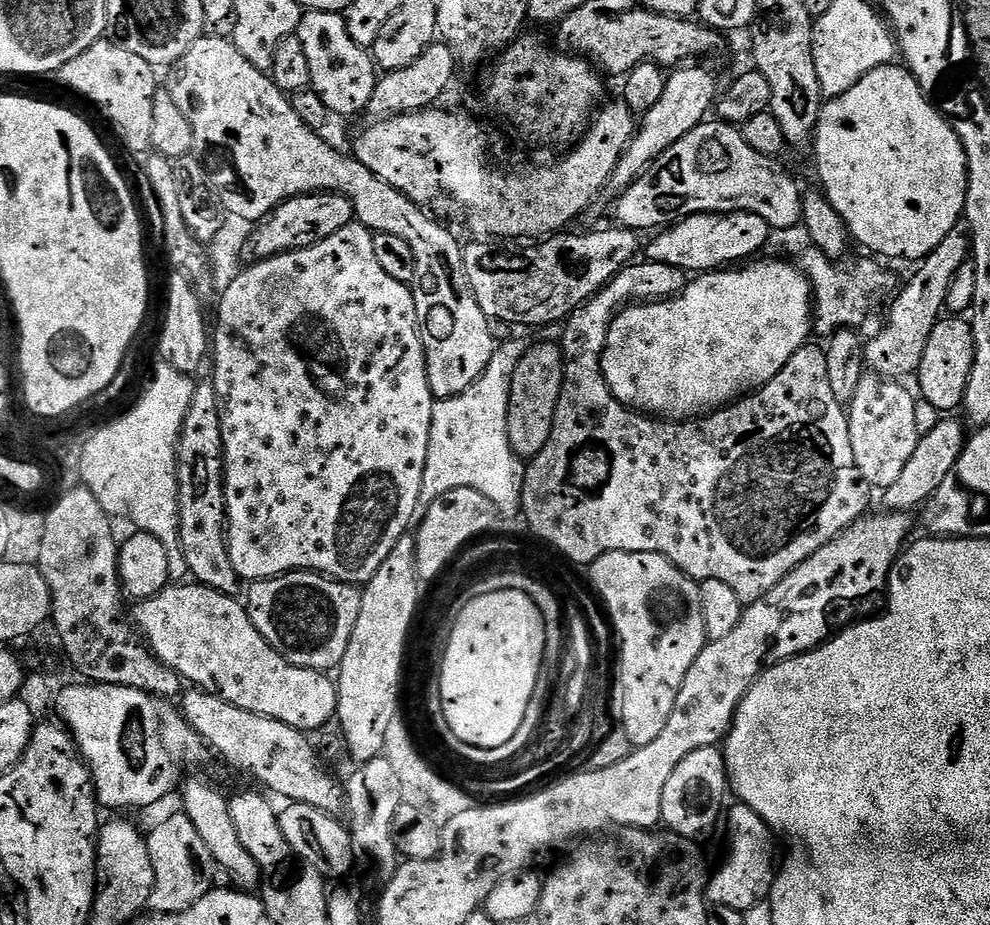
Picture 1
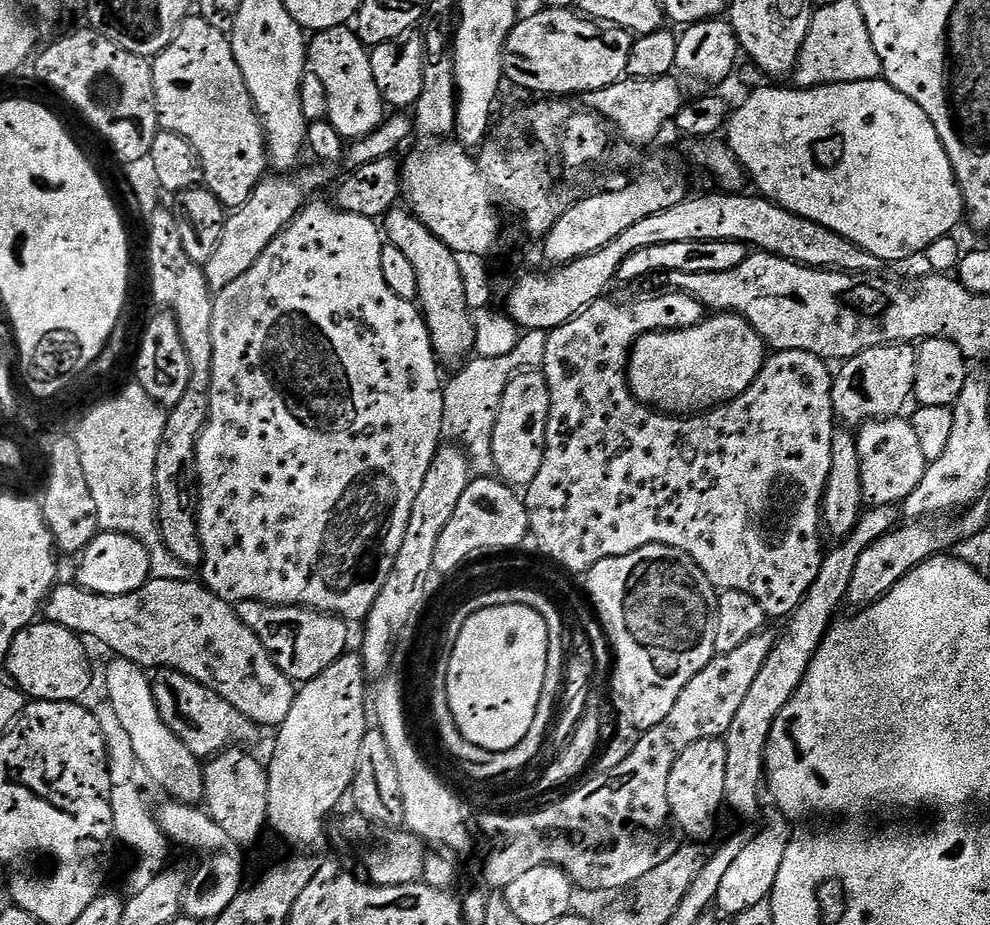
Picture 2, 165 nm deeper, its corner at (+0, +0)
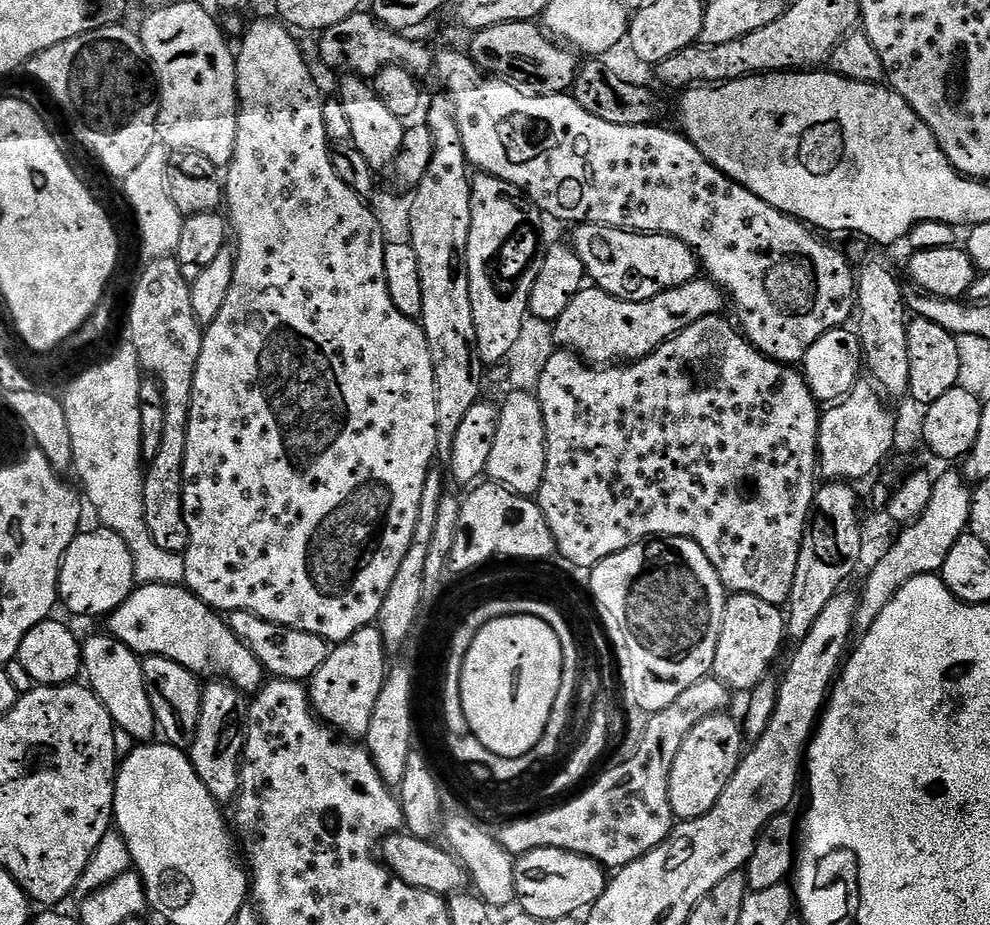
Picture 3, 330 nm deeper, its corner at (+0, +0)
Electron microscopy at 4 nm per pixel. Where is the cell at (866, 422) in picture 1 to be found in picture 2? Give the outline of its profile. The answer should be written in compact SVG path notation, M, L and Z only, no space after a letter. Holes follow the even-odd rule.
M891 416L869 420L859 425L856 445L858 458L862 462L862 494L865 501L872 506L903 505L904 499L914 494L914 486L922 482L922 474L926 474L930 463L926 454L922 454L911 419Z

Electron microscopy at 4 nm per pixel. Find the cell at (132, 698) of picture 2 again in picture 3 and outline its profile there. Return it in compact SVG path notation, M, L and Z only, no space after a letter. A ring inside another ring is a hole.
M111 634L104 636L92 636L87 641L83 641L83 675L88 675L86 679L87 687L96 693L97 698L106 706L113 724L117 728L126 730L136 742L148 742L157 735L158 729L154 718L154 706L150 706L150 694L146 694L146 686L142 678L142 660L135 652L131 652L121 640L117 640Z

